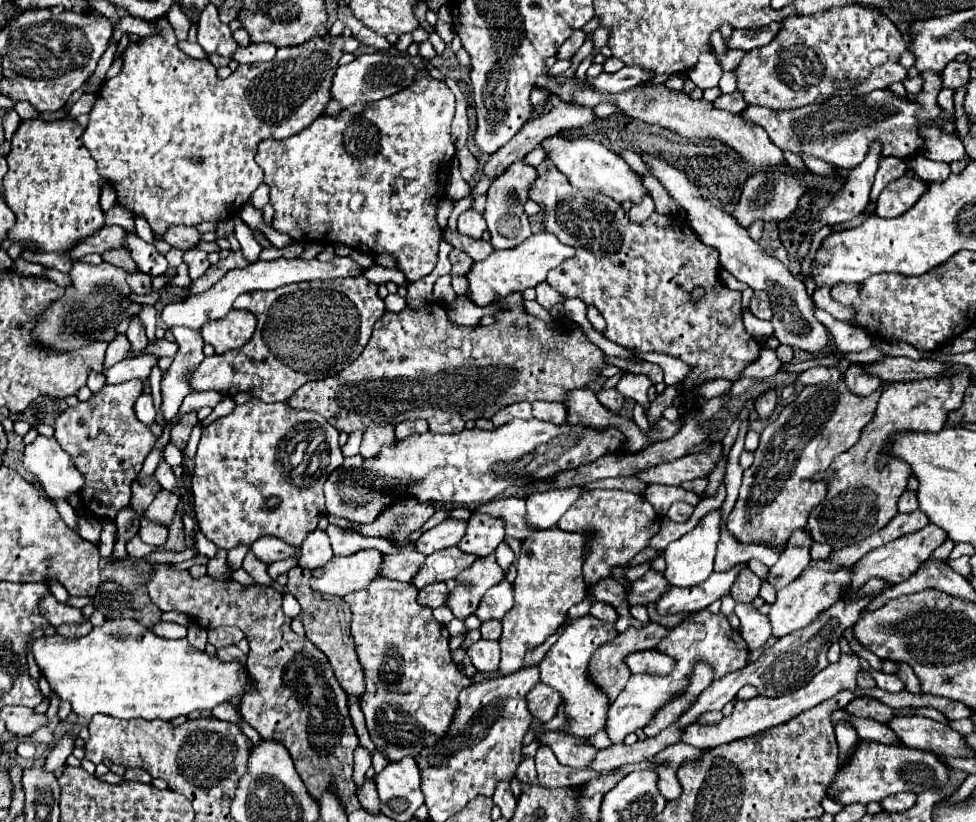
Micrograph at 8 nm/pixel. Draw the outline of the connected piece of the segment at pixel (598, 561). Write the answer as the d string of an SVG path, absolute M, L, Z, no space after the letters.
M591 489L575 501L575 505L559 519L559 529L567 531L589 531L589 545L585 545L585 561L583 561L583 577L591 587L599 579L611 575L611 569L617 565L629 563L639 551L647 547L647 541L659 531L661 519L651 507L651 503L643 495L635 495L629 491L607 491L607 489Z

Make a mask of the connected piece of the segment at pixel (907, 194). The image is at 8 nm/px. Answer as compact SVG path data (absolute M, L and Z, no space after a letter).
M903 175L895 181L891 181L879 195L877 199L877 215L879 217L895 217L901 215L905 211L909 211L919 197L923 195L923 191L929 189L927 181L921 181L917 177L909 177Z

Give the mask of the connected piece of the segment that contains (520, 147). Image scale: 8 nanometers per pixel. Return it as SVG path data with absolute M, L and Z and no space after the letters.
M561 101L553 111L545 113L545 115L537 117L537 119L527 121L527 123L523 125L523 129L521 129L521 131L519 131L507 145L503 145L497 153L491 155L491 159L489 159L489 161L485 163L485 167L483 167L483 173L485 173L485 175L499 175L499 173L503 173L503 169L507 169L507 165L511 165L511 161L517 161L519 157L525 157L525 155L527 155L537 143L541 143L543 139L553 137L553 135L557 135L557 133L563 131L563 129L573 129L573 127L585 127L585 125L591 125L595 119L597 119L597 115L595 115L593 109L587 109L585 105L565 103L565 101Z

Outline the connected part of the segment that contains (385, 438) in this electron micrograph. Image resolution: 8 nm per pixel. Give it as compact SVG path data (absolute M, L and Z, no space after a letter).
M379 427L379 429L367 429L363 433L361 443L361 457L365 461L377 457L383 447L389 447L395 443L395 429L393 427Z

